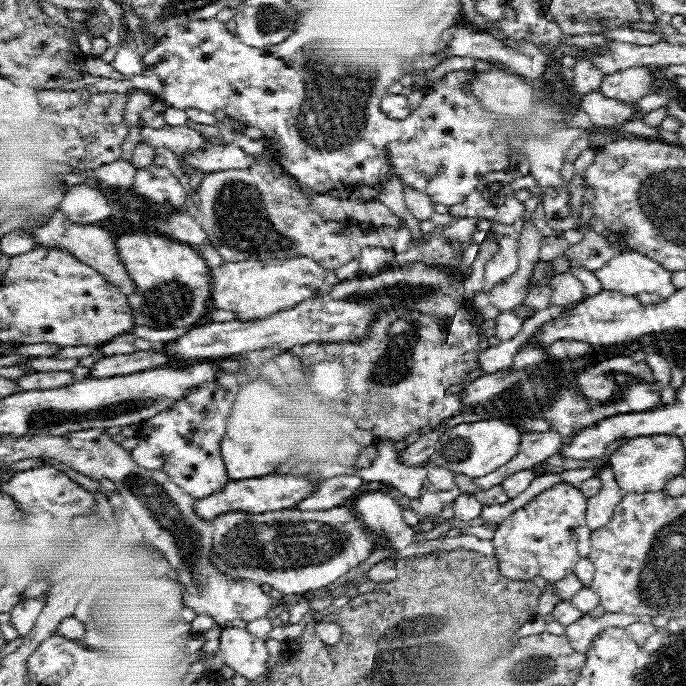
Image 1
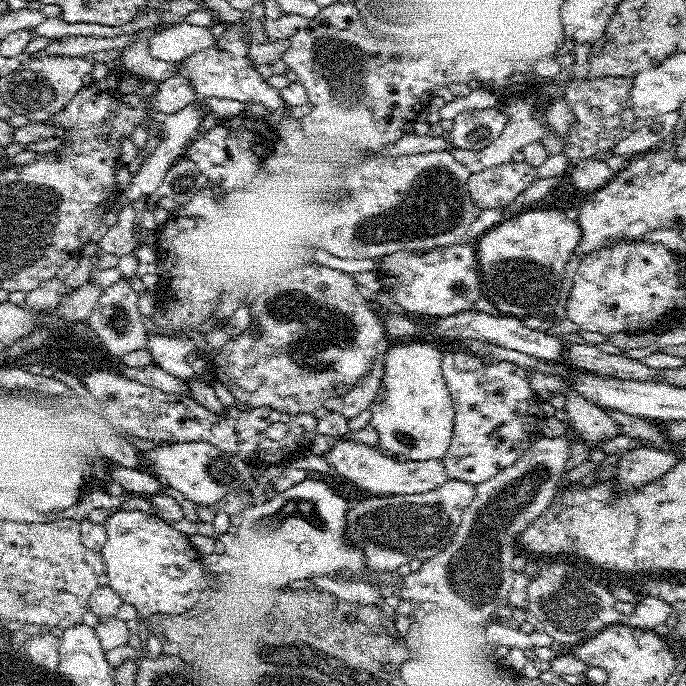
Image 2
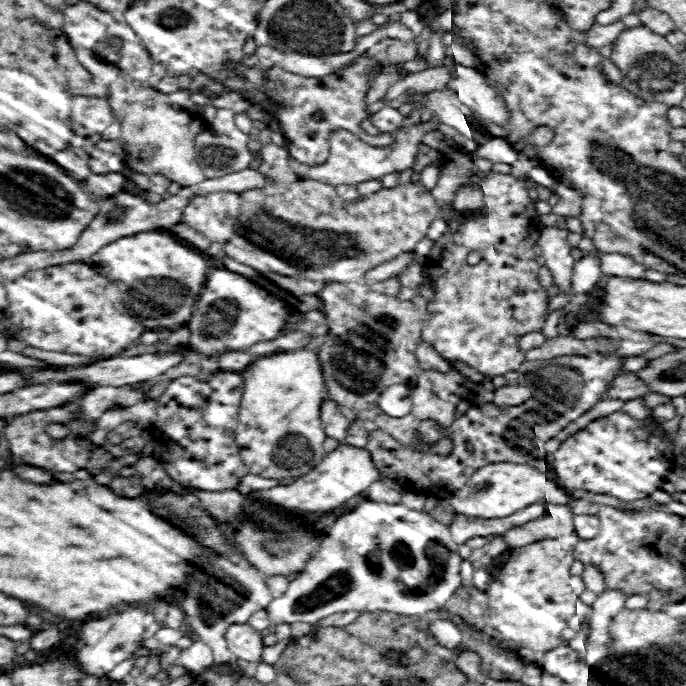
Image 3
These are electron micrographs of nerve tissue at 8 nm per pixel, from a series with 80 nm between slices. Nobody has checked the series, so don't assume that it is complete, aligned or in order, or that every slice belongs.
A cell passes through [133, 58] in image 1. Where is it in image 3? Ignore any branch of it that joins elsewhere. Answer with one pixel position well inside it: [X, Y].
[202, 27]

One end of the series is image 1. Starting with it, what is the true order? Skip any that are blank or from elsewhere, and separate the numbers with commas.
1, 2, 3

